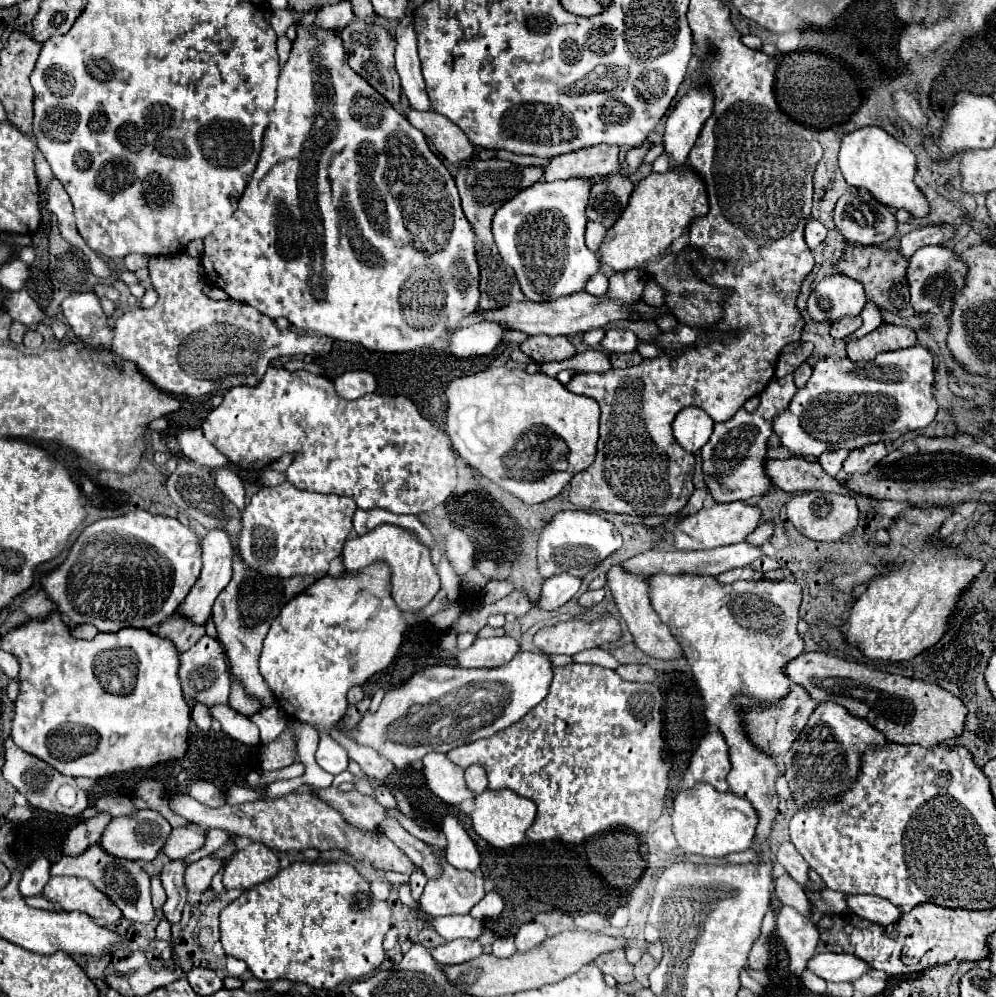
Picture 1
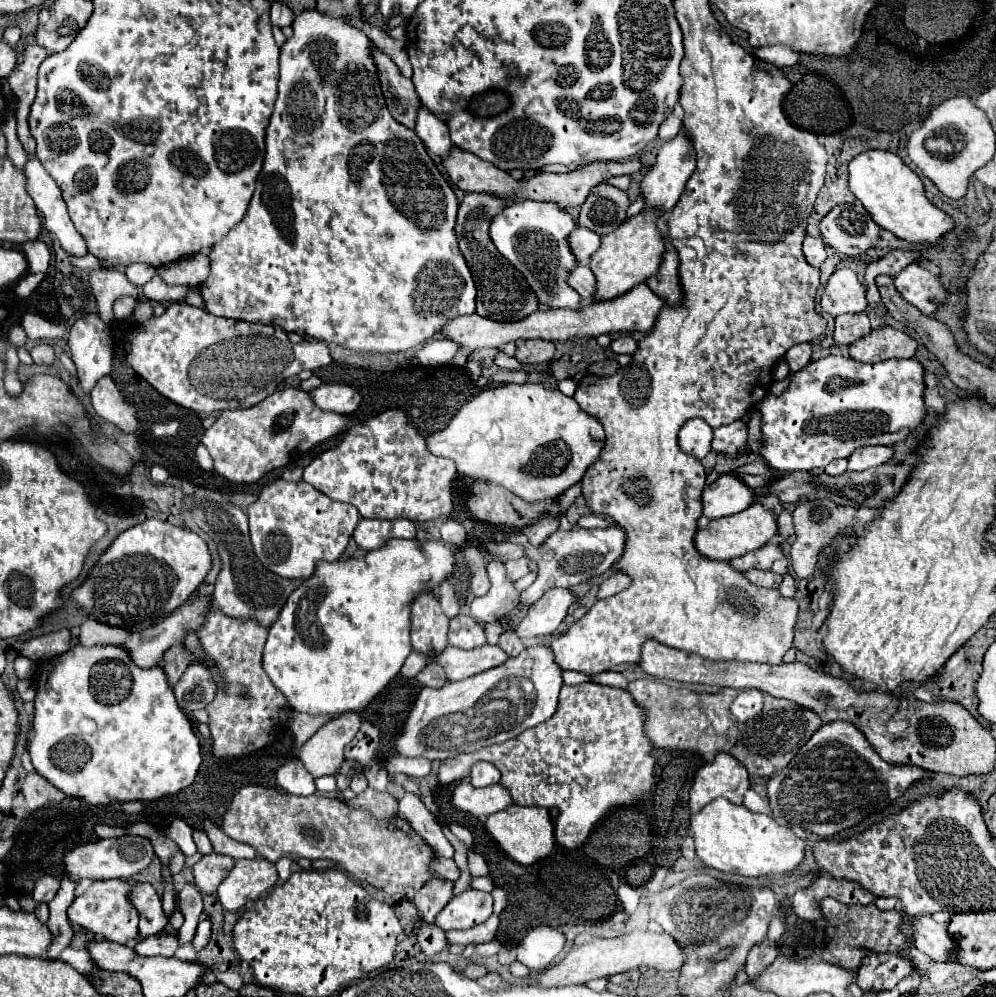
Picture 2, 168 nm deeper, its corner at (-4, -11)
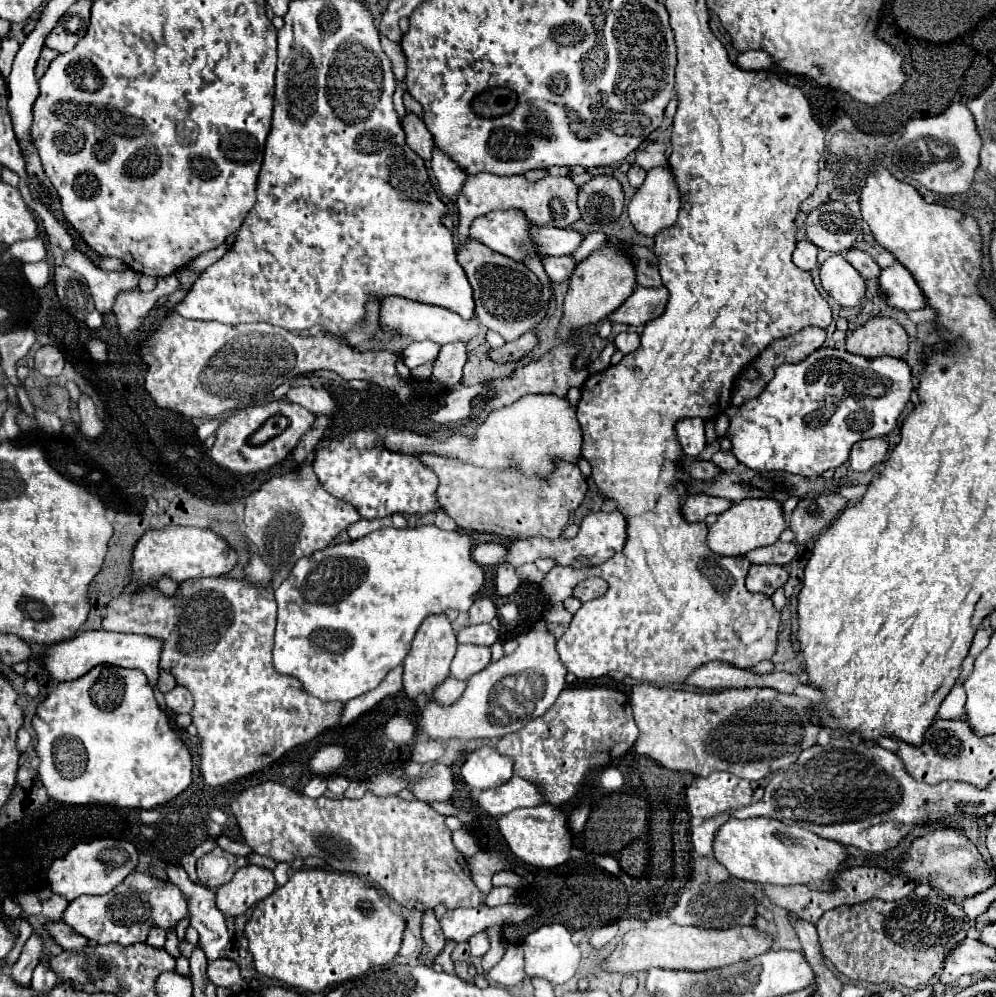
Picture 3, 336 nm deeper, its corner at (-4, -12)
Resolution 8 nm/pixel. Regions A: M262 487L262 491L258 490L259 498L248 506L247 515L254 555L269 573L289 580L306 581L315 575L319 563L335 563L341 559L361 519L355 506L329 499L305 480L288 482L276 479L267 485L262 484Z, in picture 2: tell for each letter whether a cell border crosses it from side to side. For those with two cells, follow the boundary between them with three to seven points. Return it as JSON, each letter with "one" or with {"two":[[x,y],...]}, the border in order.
{"A":"one"}

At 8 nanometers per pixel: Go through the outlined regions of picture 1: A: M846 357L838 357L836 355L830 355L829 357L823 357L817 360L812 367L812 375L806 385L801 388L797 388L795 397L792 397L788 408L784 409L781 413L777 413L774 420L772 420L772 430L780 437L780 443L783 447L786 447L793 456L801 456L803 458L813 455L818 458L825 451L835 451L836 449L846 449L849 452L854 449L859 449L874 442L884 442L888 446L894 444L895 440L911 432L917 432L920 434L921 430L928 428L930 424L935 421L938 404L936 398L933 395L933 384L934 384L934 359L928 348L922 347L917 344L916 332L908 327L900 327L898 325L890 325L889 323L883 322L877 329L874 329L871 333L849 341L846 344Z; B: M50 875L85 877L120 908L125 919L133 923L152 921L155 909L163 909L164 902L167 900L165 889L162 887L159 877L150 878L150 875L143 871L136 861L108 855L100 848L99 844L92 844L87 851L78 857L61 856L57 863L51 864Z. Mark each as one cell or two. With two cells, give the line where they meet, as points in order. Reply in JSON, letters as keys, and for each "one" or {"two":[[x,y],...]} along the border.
{"A":{"two":[[916,344],[879,352],[870,360],[854,361],[847,356]]},"B":{"two":[[151,878],[150,898],[155,908]]}}

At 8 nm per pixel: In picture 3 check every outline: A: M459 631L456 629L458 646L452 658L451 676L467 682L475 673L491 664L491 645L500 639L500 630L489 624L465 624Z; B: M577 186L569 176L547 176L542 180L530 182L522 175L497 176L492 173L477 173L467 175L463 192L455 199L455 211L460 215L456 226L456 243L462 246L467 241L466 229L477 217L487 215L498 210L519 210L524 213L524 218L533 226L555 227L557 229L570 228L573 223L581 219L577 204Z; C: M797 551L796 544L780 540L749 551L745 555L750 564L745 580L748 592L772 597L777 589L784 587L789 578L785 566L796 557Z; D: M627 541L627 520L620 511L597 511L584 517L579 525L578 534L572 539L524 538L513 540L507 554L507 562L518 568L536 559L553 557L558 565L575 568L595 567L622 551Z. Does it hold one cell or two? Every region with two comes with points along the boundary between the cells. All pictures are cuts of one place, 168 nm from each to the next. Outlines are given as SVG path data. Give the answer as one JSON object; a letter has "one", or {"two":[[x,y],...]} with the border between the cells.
{"A":{"two":[[459,644],[479,643],[490,647]]},"B":"one","C":{"two":[[750,565],[752,563],[774,563],[784,566]]},"D":"one"}

